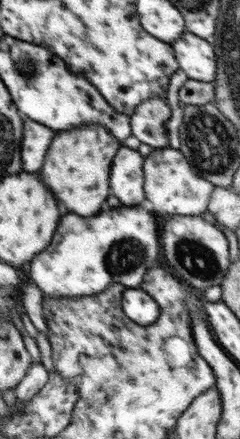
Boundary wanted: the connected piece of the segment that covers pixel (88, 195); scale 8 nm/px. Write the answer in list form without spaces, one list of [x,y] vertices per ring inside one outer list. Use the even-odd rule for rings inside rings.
[[[84,124],[82,128],[76,128],[66,133],[56,135],[56,145],[52,145],[52,153],[48,153],[48,165],[46,169],[41,170],[41,176],[56,193],[65,213],[70,209],[78,217],[99,216],[106,209],[106,203],[112,193],[112,170],[115,164],[116,155],[123,149],[123,141],[120,141],[105,125],[102,124]]]

